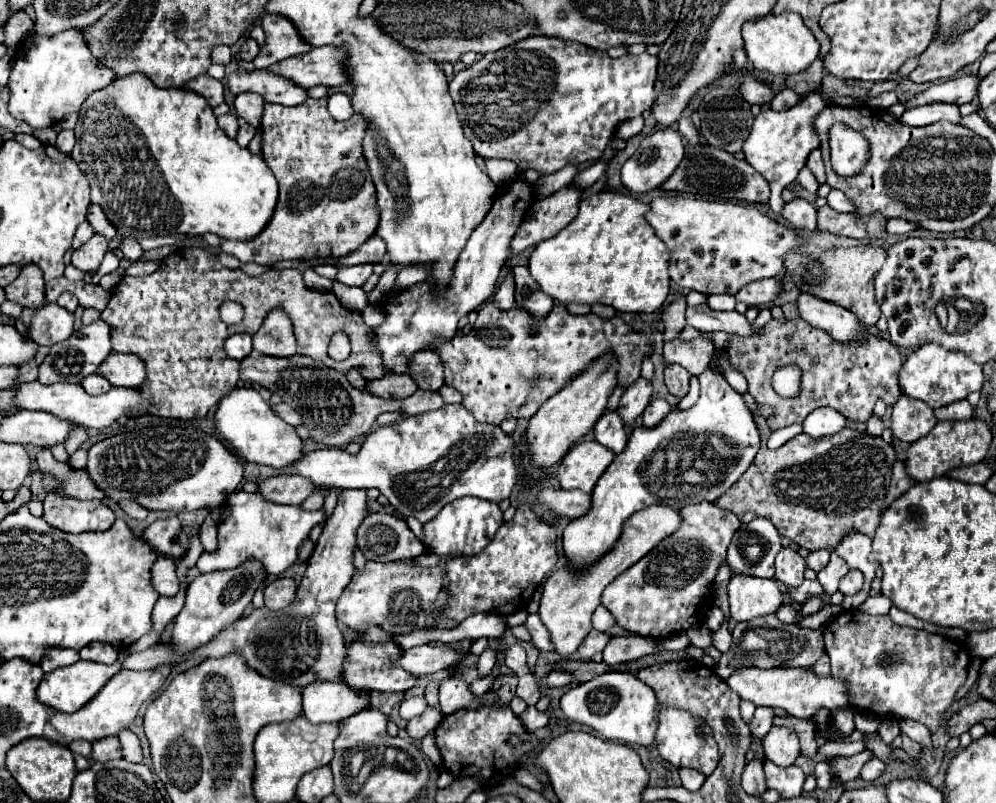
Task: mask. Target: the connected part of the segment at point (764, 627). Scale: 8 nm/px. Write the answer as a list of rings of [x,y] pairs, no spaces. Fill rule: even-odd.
[[[774,616],[754,618],[750,622],[738,622],[732,630],[732,646],[728,654],[724,654],[716,662],[716,674],[720,678],[726,678],[732,674],[732,670],[742,666],[760,666],[760,668],[776,668],[776,666],[800,666],[810,668],[822,654],[824,654],[824,632],[822,630],[806,630],[798,628],[794,624],[782,624]],[[760,632],[760,638],[750,638],[752,634]]]

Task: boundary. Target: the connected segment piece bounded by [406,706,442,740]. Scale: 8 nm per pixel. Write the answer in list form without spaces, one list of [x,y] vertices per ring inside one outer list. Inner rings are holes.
[[[428,706],[424,714],[412,718],[412,720],[408,722],[406,732],[408,732],[410,738],[420,740],[420,738],[426,736],[430,730],[434,730],[434,728],[440,724],[440,720],[442,720],[442,714],[440,714],[436,708],[430,708],[430,706]]]

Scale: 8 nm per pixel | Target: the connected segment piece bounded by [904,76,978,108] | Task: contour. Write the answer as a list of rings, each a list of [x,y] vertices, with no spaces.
[[[962,76],[962,78],[950,78],[946,82],[936,82],[928,90],[906,100],[904,108],[916,108],[922,104],[934,104],[934,102],[966,104],[974,98],[976,86],[978,86],[976,76]]]

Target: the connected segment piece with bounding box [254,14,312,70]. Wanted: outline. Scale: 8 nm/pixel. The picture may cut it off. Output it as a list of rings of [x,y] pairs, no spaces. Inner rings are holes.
[[[266,14],[262,18],[262,28],[266,32],[266,48],[254,60],[256,70],[266,70],[270,62],[278,62],[278,60],[308,52],[312,48],[308,46],[306,40],[300,38],[298,28],[286,16]]]

